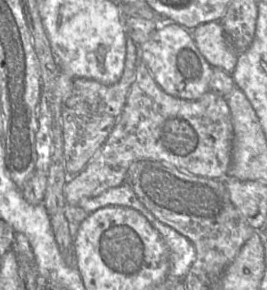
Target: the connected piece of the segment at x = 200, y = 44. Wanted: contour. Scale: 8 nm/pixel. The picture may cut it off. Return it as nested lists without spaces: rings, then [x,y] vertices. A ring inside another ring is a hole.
[[[211,21],[198,25],[192,30],[193,40],[207,62],[231,74],[236,66],[239,53],[226,37],[221,25]]]

